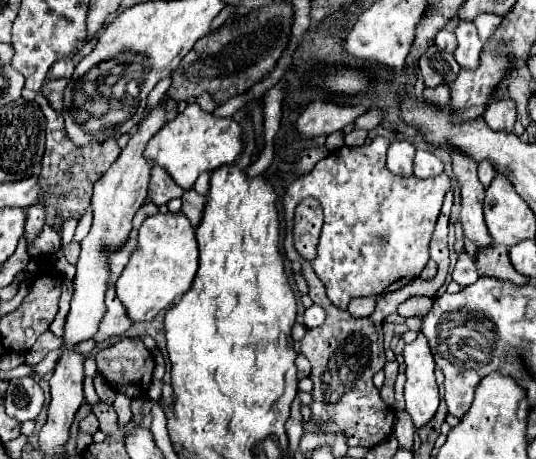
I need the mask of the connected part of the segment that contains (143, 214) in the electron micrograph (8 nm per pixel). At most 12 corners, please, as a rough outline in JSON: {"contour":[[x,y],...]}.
{"contour":[[145,202],[133,218],[133,228],[139,228],[145,218],[159,214],[153,202]]}

